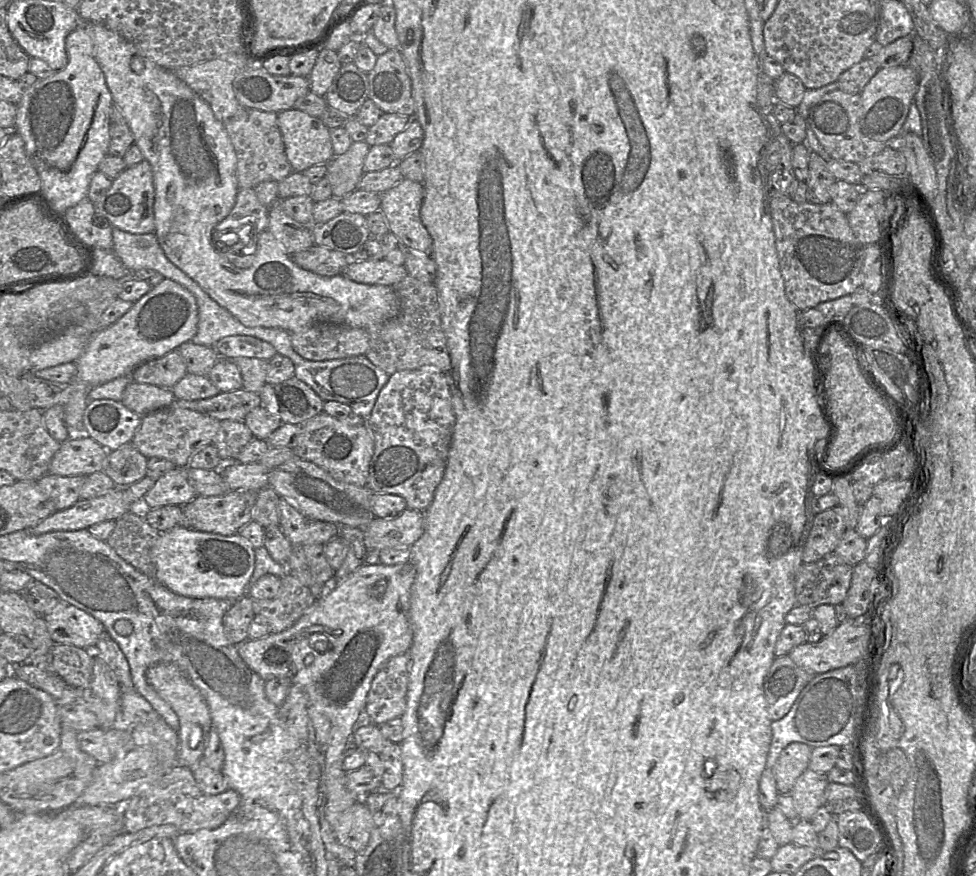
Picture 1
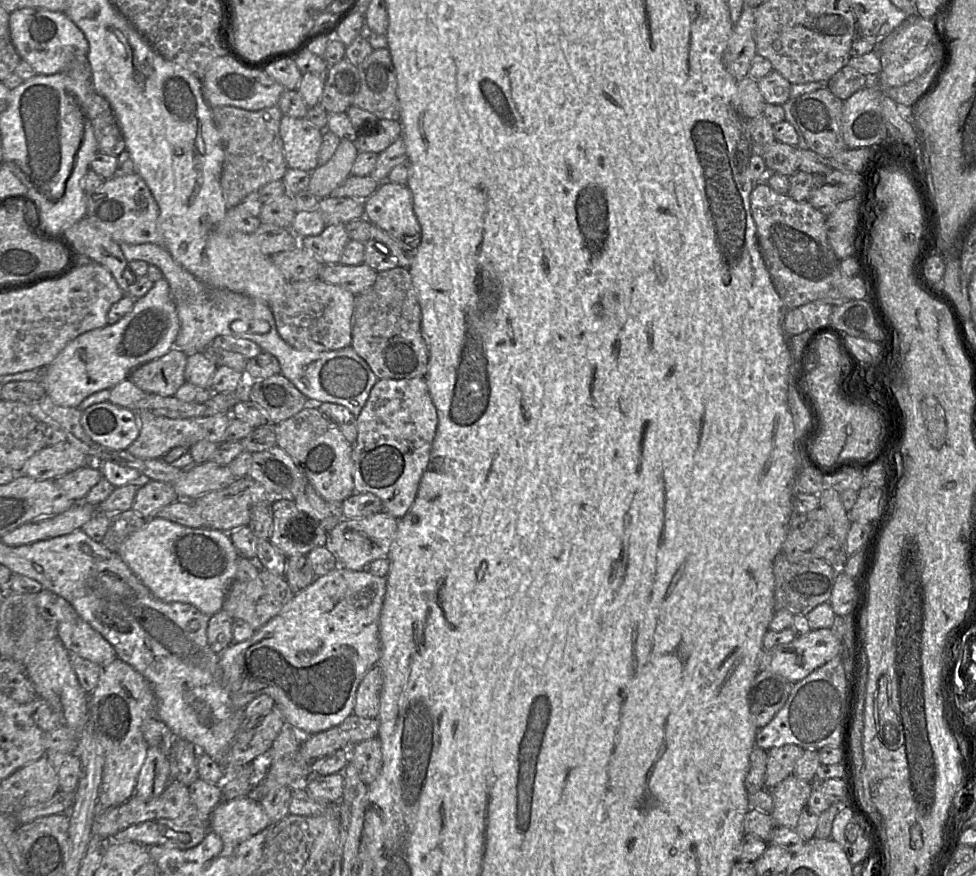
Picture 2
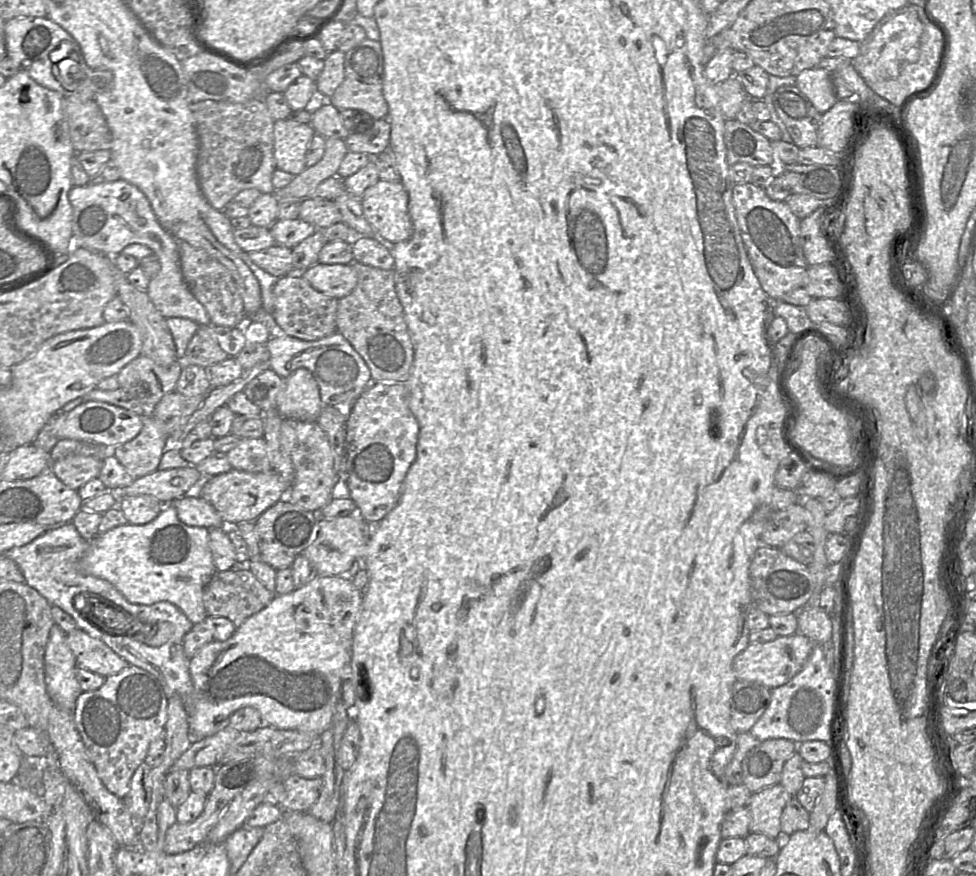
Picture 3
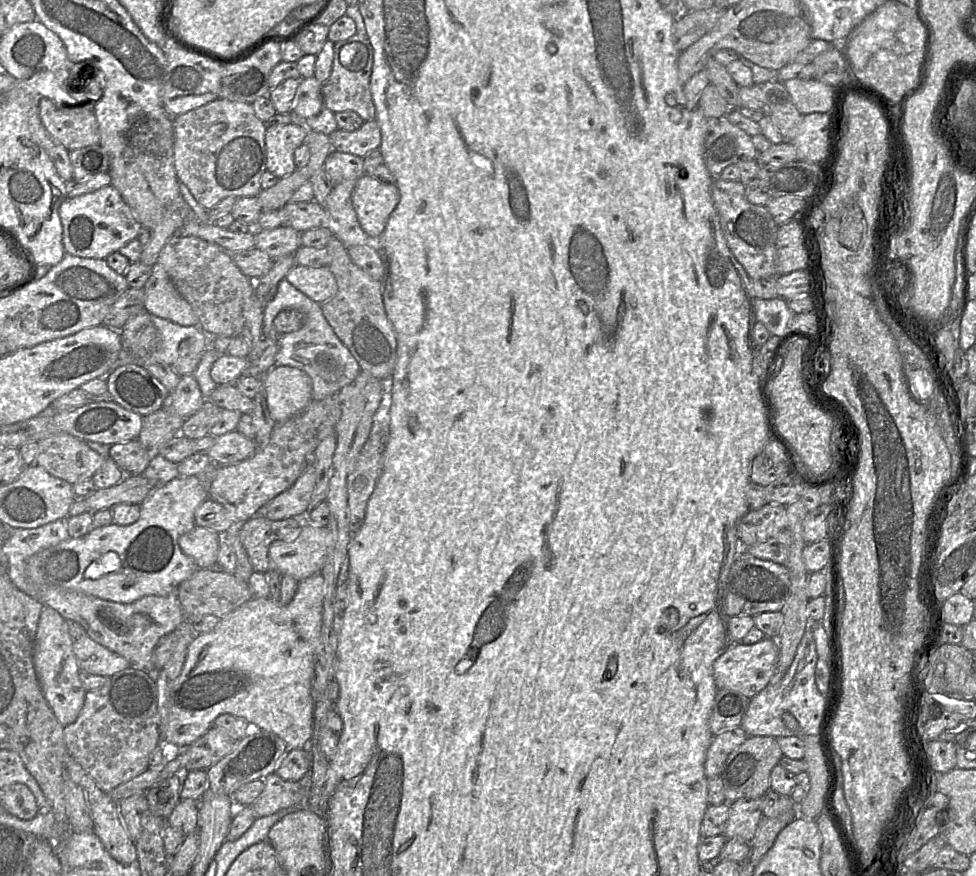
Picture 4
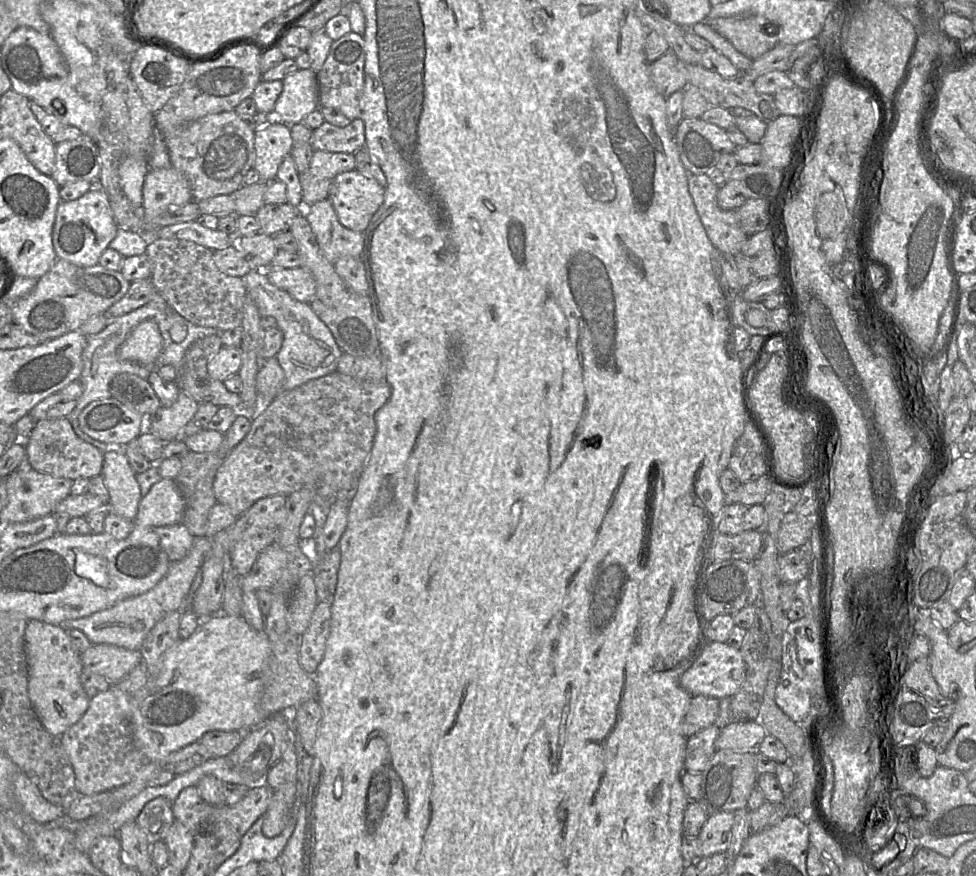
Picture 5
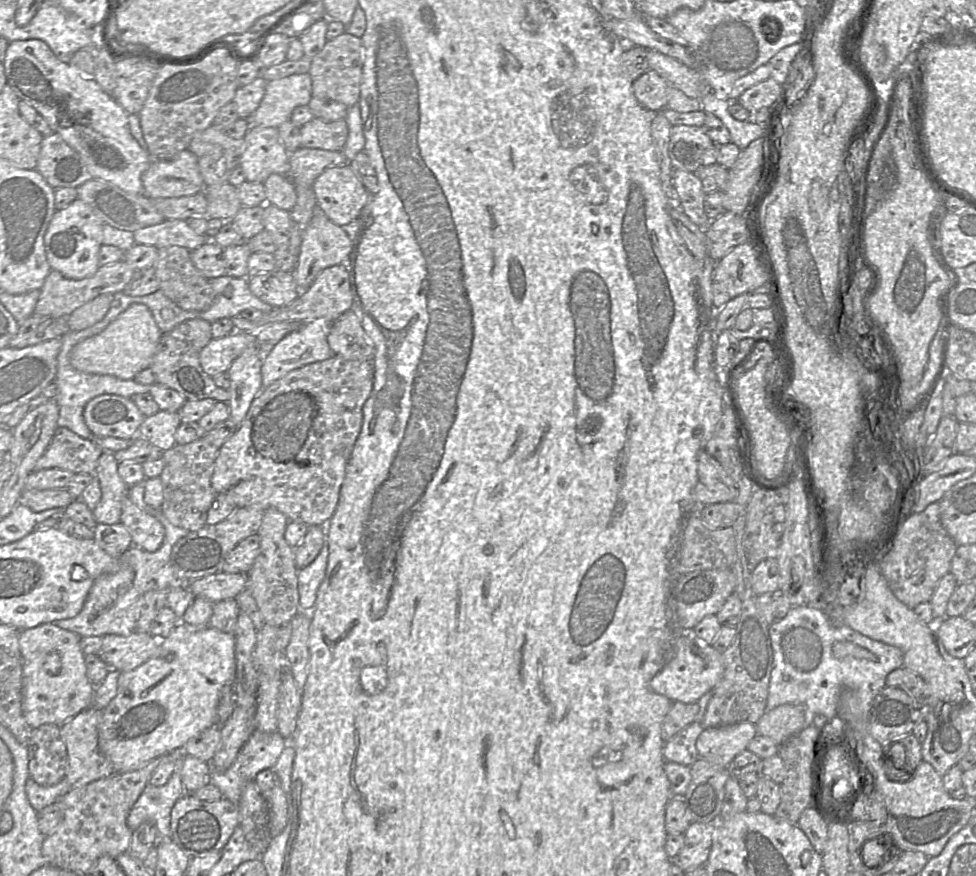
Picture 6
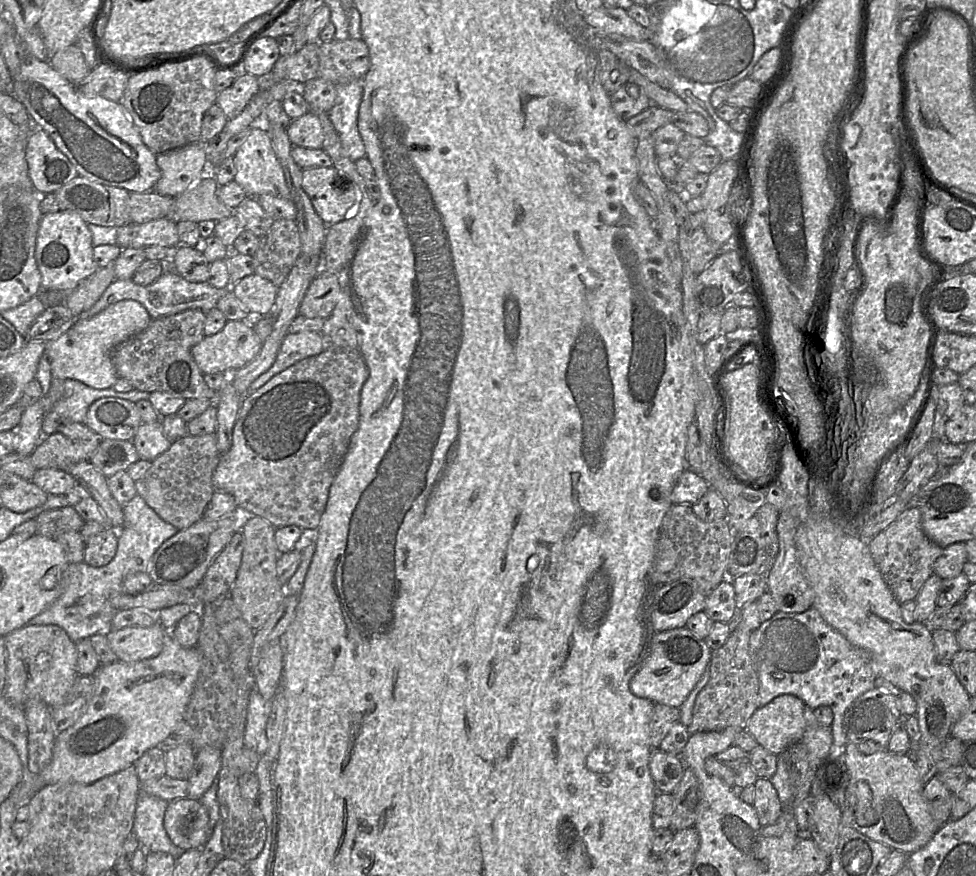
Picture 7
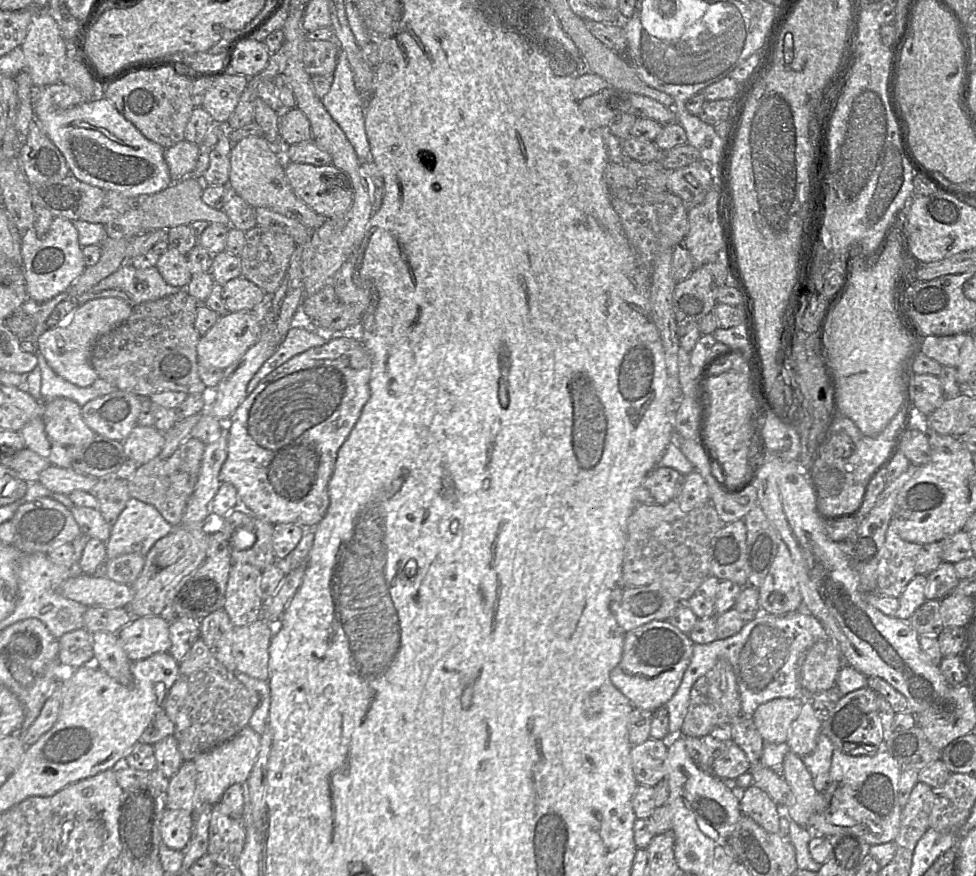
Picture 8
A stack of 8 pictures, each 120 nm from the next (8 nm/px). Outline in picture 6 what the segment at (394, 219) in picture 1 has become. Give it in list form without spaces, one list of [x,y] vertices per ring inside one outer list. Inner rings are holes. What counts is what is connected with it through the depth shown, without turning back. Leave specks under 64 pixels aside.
[[[349,164],[326,169],[313,187],[318,210],[345,229],[351,230],[371,199],[371,194]]]

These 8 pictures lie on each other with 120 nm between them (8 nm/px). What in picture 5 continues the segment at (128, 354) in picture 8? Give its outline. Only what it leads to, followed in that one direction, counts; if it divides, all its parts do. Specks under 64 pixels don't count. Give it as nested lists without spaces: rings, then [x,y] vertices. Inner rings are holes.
[[[219,335],[195,341],[186,351],[184,365],[177,368],[176,383],[198,403],[209,402],[217,407],[228,406],[241,411],[240,396],[230,392],[223,382],[213,379],[207,371],[209,358],[221,347]]]

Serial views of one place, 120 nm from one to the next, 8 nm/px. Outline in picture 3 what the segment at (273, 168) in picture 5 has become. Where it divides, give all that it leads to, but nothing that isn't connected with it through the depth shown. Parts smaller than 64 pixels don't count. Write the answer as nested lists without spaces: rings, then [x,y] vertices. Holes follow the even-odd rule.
[[[278,120],[274,123],[274,158],[276,168],[298,175],[306,166],[306,153],[316,132],[310,124],[293,120]]]

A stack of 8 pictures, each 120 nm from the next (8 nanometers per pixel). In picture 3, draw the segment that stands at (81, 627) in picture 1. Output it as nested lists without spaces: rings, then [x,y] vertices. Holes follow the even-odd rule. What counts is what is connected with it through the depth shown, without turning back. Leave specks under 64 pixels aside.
[[[80,628],[66,633],[67,643],[76,657],[77,666],[104,677],[117,674],[128,664],[101,640]]]

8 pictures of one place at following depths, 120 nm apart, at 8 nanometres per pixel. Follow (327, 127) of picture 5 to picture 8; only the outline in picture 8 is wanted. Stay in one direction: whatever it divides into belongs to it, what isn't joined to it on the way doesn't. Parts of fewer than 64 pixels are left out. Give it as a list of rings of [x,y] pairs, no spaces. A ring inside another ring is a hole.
[[[299,108],[285,109],[279,117],[280,139],[284,146],[313,140],[310,122]]]

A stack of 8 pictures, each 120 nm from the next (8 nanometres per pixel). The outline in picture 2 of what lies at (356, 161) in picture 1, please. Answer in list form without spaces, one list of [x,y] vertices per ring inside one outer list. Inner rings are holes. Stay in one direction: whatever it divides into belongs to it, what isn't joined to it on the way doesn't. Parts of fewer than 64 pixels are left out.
[[[341,140],[329,161],[311,172],[306,190],[319,199],[329,197],[350,175],[359,151],[348,140]]]

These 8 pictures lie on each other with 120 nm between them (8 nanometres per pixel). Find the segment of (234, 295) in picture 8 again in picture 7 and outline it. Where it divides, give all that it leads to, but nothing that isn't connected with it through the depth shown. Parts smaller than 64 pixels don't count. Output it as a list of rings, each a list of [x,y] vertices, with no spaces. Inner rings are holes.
[[[257,274],[245,276],[230,288],[251,316],[268,316],[279,290],[271,281]]]

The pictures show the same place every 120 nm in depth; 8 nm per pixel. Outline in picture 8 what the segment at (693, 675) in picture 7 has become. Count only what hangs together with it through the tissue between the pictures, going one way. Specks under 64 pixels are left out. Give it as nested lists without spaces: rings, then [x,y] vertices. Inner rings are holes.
[[[653,620],[632,631],[625,632],[622,658],[610,672],[611,682],[628,698],[634,708],[654,711],[665,706],[675,694],[692,658],[693,646],[694,642],[689,636],[667,620]]]

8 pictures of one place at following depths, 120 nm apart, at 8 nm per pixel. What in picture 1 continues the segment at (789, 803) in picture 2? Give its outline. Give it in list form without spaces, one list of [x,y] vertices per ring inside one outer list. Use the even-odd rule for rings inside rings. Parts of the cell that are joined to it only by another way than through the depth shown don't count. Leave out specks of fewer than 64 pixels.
[[[807,769],[796,781],[790,796],[799,820],[810,820],[825,805],[826,774]]]

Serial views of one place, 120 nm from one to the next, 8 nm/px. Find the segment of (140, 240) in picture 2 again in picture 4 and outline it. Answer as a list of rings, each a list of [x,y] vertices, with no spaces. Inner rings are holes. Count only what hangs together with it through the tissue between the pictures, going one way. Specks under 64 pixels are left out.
[[[111,184],[91,193],[65,198],[59,207],[59,216],[65,252],[83,258],[106,259],[129,241],[137,239],[142,228],[119,191]],[[156,263],[144,285],[144,308],[151,315],[180,326],[198,326],[190,304],[179,294],[163,266]]]

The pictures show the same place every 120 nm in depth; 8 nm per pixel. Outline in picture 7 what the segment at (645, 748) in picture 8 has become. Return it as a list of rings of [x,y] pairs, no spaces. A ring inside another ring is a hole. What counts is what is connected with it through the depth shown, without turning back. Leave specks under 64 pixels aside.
[[[653,749],[649,770],[657,792],[671,794],[681,781],[685,768],[679,756]]]

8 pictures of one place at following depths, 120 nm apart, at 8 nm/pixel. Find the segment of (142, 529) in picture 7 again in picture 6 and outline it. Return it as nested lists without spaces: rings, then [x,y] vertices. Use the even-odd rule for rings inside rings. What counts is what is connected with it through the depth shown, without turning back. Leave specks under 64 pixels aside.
[[[145,479],[135,484],[128,491],[127,498],[135,504],[139,509],[148,514],[153,515],[163,525],[165,529],[165,536],[162,545],[155,552],[147,552],[136,547],[130,547],[123,555],[124,564],[121,569],[112,574],[105,574],[100,576],[93,583],[88,596],[85,600],[81,611],[73,618],[62,619],[54,621],[53,624],[59,628],[69,630],[78,634],[80,637],[102,636],[107,634],[116,634],[121,636],[129,636],[136,631],[138,621],[140,619],[140,612],[142,608],[142,596],[150,590],[170,590],[179,584],[175,576],[175,572],[170,563],[170,554],[174,544],[182,537],[188,534],[188,530],[172,525],[169,520],[162,514],[160,510],[154,510],[149,507],[144,501]]]

